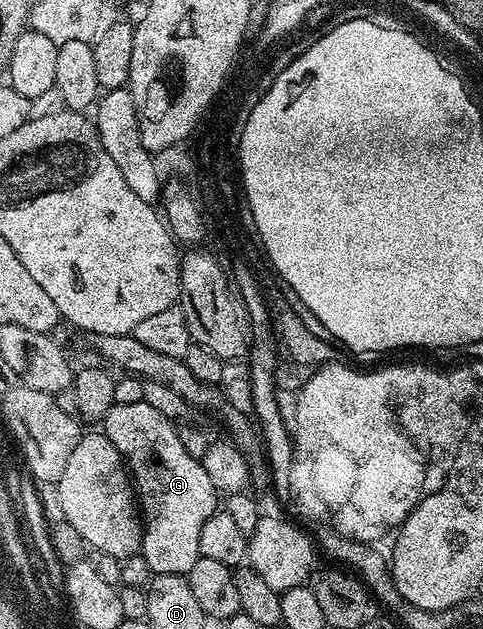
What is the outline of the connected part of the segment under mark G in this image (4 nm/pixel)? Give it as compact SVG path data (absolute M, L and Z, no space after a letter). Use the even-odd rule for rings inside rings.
M145 400L113 405L103 422L104 434L118 448L131 474L135 497L143 514L139 553L145 559L145 568L154 574L188 575L201 556L199 531L203 531L203 523L207 523L207 519L219 509L217 488L211 483L207 471L203 471L200 460L179 443L177 430L174 422L155 411L155 407Z

